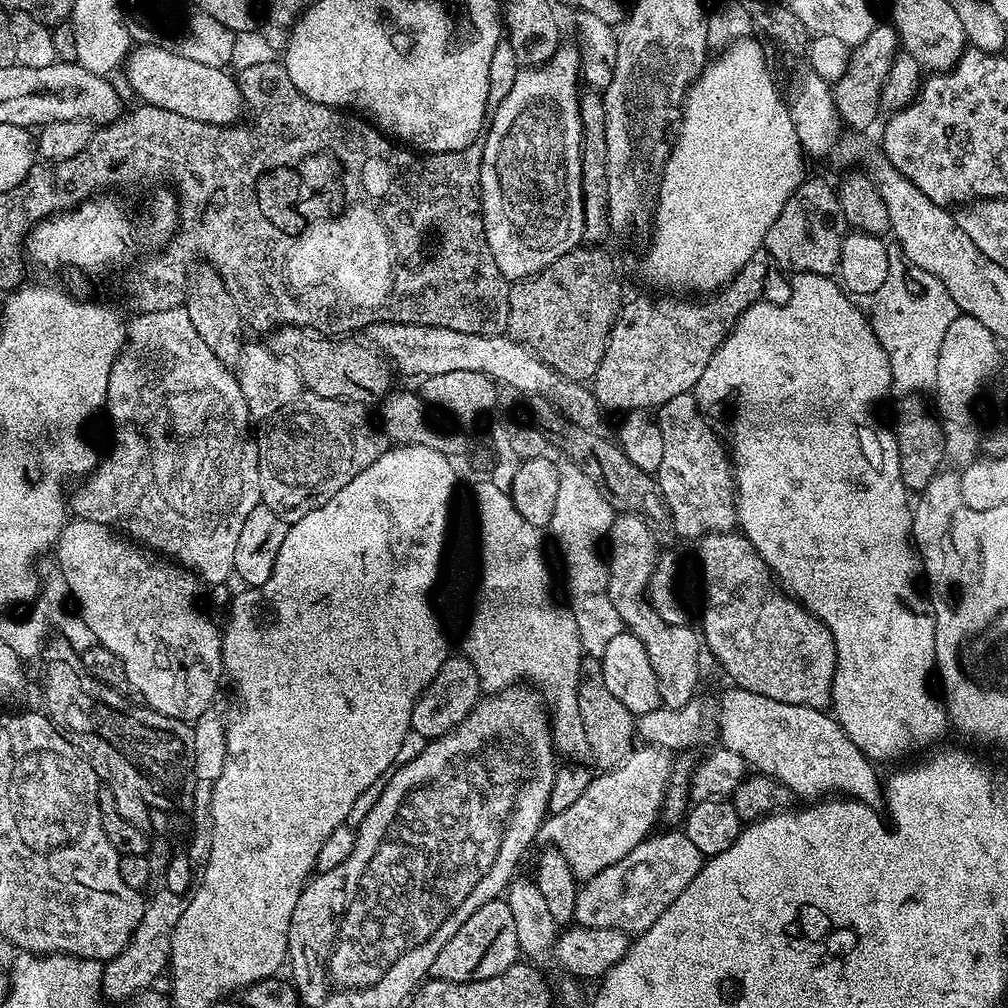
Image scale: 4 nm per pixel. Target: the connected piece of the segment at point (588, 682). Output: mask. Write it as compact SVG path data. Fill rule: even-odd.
M584 655L580 660L580 685L578 686L578 714L582 714L582 730L586 730L586 742L590 749L591 759L597 760L601 769L607 770L618 766L623 762L634 747L634 741L637 739L636 722L630 710L614 698L614 693L606 686L606 678L602 678L602 662L598 656Z

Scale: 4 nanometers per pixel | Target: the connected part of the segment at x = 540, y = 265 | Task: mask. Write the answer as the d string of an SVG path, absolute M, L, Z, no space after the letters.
M561 46L545 64L521 67L518 78L514 78L514 86L510 86L510 94L502 98L502 106L491 113L490 123L482 143L482 170L480 171L480 209L484 215L486 242L490 242L490 254L494 254L494 262L498 262L498 270L510 282L515 282L541 272L554 258L562 258L571 248L577 247L584 239L584 211L582 210L582 114L580 113L580 97L582 95L582 75L580 73L579 47Z

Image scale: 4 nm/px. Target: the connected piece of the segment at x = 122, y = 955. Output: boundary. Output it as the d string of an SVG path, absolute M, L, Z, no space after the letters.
M167 886L160 892L151 893L130 942L113 960L104 964L100 991L105 1001L131 1001L141 992L151 989L155 985L152 983L163 972L165 975L170 958L170 942L174 934L174 926L178 926L178 918L182 918L182 910L186 903L183 895L180 897L178 893L171 892L171 890L172 888Z

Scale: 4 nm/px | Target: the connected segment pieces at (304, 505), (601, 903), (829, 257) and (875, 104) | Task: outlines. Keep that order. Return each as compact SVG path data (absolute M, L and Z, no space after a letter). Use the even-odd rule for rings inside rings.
M305 391L290 406L282 406L268 420L259 425L255 433L256 449L258 450L258 478L260 479L260 499L274 514L286 521L297 520L310 510L318 510L346 482L358 478L366 466L370 466L383 452L387 452L390 441L383 431L367 416L365 405L354 404L351 400L335 400L315 396L313 392Z
M682 830L664 832L661 836L649 835L626 858L606 866L593 880L585 880L579 885L575 923L582 928L613 928L629 934L645 932L658 918L662 910L694 882L702 870L705 856L690 842Z
M809 177L787 200L782 213L766 232L763 249L789 272L833 275L838 270L841 244L848 232L836 188L822 178Z
M890 22L877 23L864 42L855 45L849 58L844 74L833 83L833 96L841 119L854 128L868 128L881 115L881 86L890 66L895 60L899 49L899 36Z

